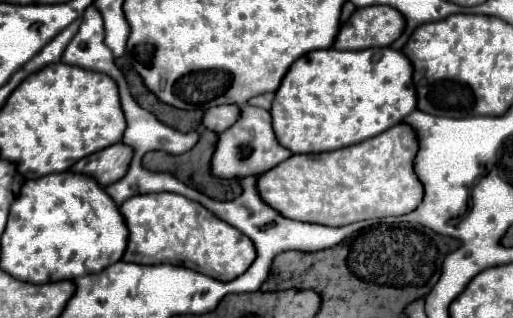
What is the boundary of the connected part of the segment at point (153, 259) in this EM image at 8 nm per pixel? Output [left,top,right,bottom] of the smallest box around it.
[119,193,255,281]

